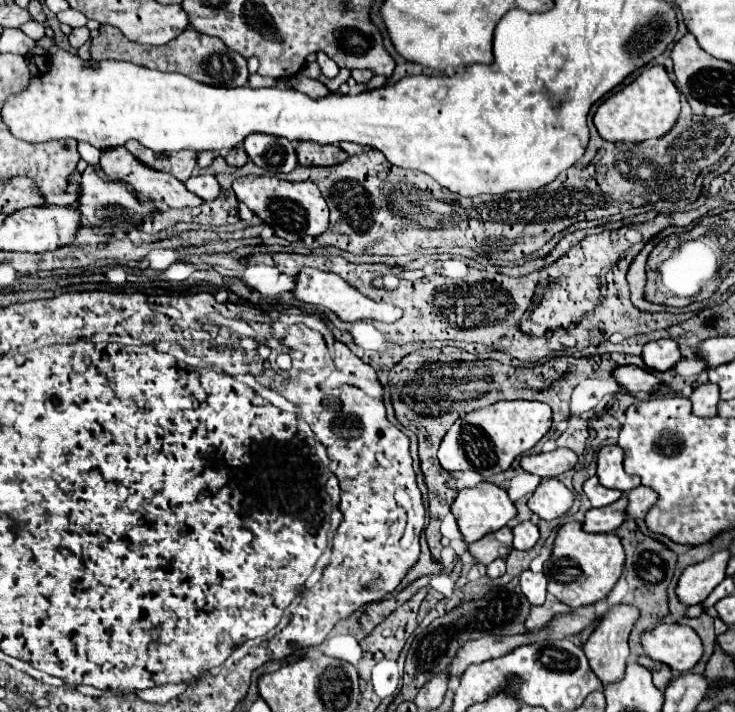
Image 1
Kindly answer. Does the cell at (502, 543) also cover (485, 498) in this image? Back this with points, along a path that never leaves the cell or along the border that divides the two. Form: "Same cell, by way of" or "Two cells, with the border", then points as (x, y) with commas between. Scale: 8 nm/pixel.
Two cells, with the border (468, 544), (475, 543), (486, 535), (508, 525)

